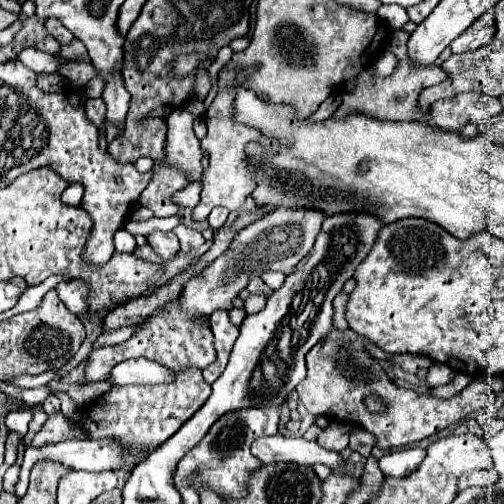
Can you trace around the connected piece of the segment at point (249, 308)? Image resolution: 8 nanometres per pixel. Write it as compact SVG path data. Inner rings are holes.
M250 295L250 297L246 299L246 313L248 313L248 315L250 315L250 313L258 313L258 311L264 309L264 305L266 305L266 299L264 299L262 295Z

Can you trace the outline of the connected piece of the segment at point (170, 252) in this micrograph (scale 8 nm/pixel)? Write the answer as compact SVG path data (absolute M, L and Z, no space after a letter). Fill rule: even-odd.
M154 231L154 233L150 233L150 235L148 235L148 245L156 251L156 255L158 255L162 261L174 259L174 257L178 255L178 251L180 251L178 237L176 237L172 231L168 231L168 233L164 233L164 231Z

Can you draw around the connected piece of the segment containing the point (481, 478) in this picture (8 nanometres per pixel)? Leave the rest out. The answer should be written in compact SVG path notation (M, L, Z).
M484 469L484 471L472 471L460 477L458 487L466 489L470 485L496 485L498 483L498 473L496 469Z

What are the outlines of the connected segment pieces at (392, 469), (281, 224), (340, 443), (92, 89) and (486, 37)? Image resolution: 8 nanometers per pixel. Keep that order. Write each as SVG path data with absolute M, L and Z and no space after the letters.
M412 447L412 449L386 453L384 457L378 459L378 464L386 477L406 477L414 469L418 469L418 465L424 461L424 457L426 457L424 449Z
M276 209L240 229L226 253L222 253L200 275L192 277L186 283L178 301L170 301L168 305L160 307L152 317L148 317L148 323L142 323L142 327L128 341L92 349L84 369L86 383L108 379L114 365L134 357L152 359L172 371L180 371L186 367L204 369L214 363L214 335L210 327L202 323L202 319L210 319L210 315L218 309L230 311L234 307L232 301L242 289L246 289L250 277L260 277L266 271L280 271L284 275L290 275L300 259L304 259L312 249L316 235L320 233L322 219L322 213L314 213L314 209Z
M332 421L318 437L316 437L316 443L322 445L324 449L330 449L330 451L342 451L348 447L348 437L350 437L350 431L354 427L348 425L348 423L338 423L338 421Z
M95 77L88 82L85 92L89 98L99 98L102 96L104 87L104 81L99 77Z
M486 13L486 17L478 17L478 21L474 21L474 25L470 25L470 29L466 29L466 33L462 33L462 37L456 37L450 43L452 53L466 53L466 51L474 51L482 45L486 45L496 33L496 25L494 25L494 13Z

